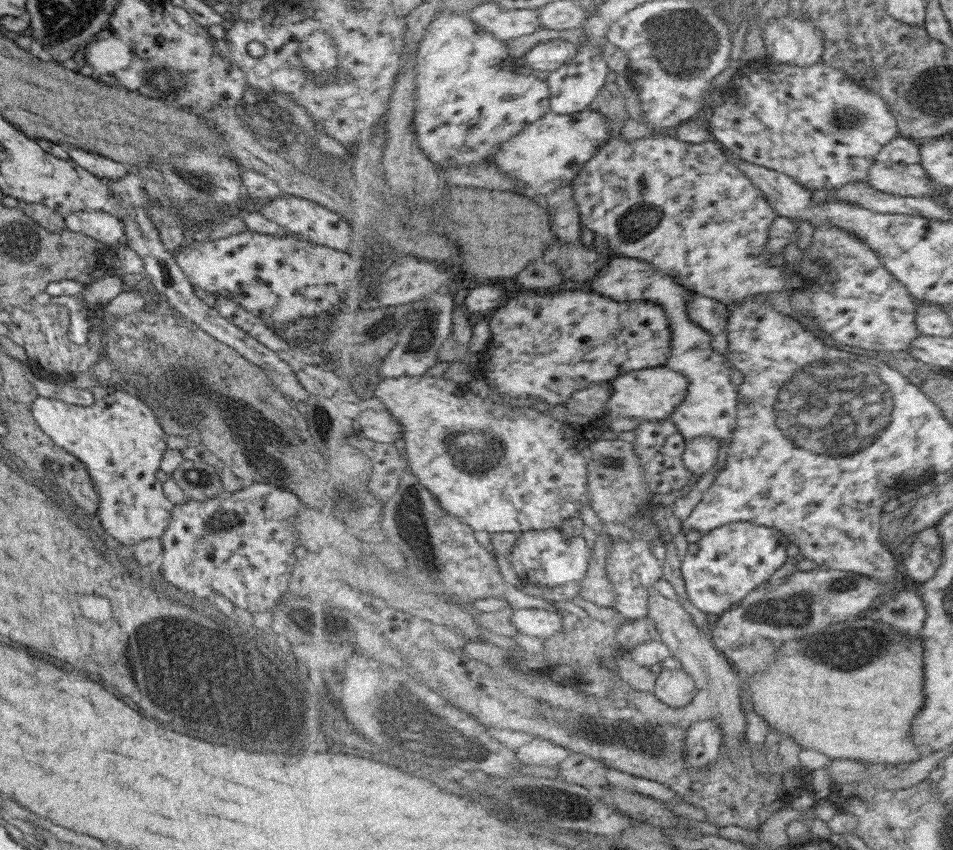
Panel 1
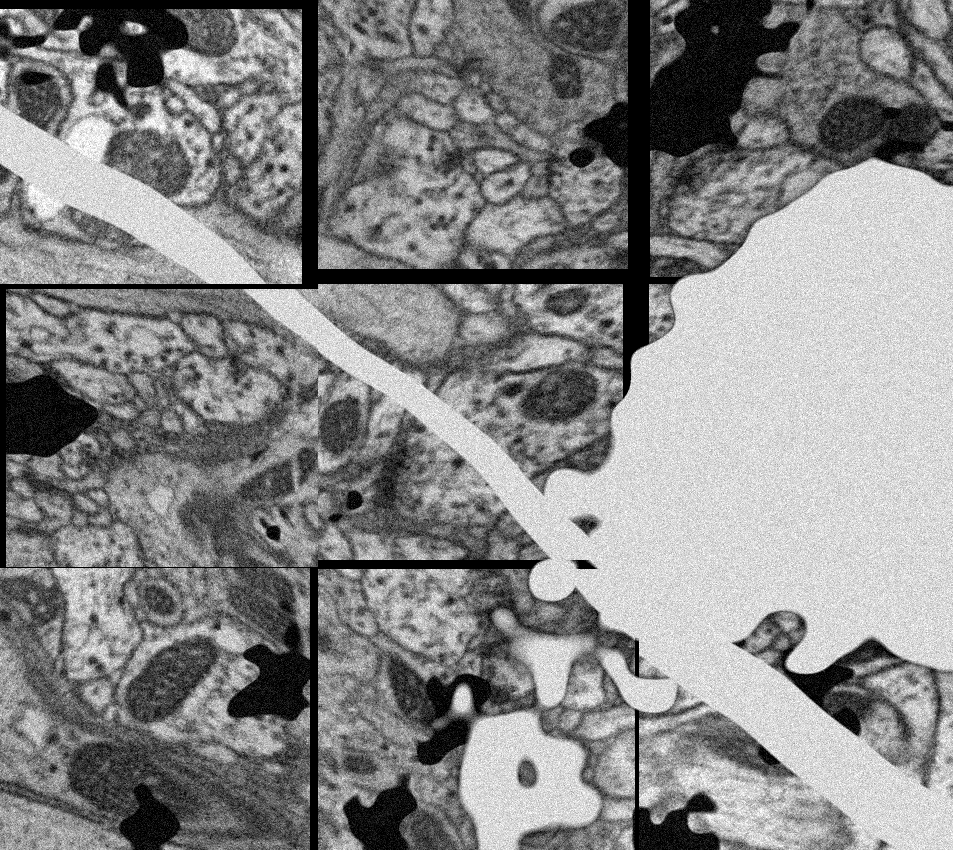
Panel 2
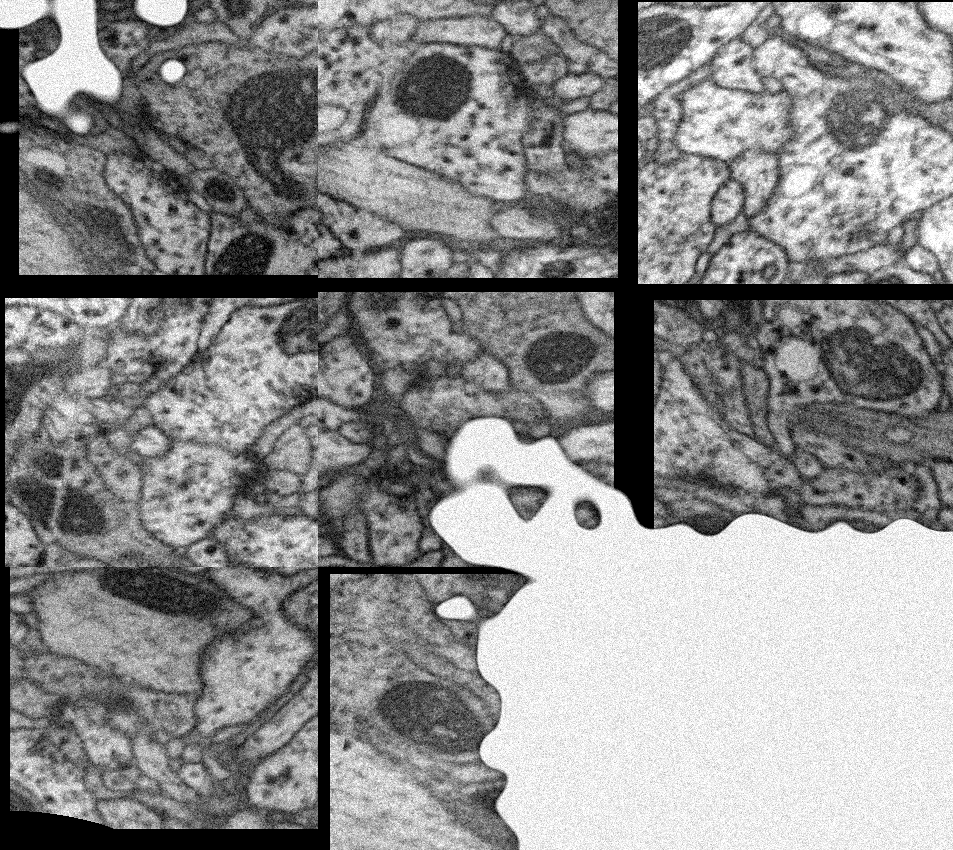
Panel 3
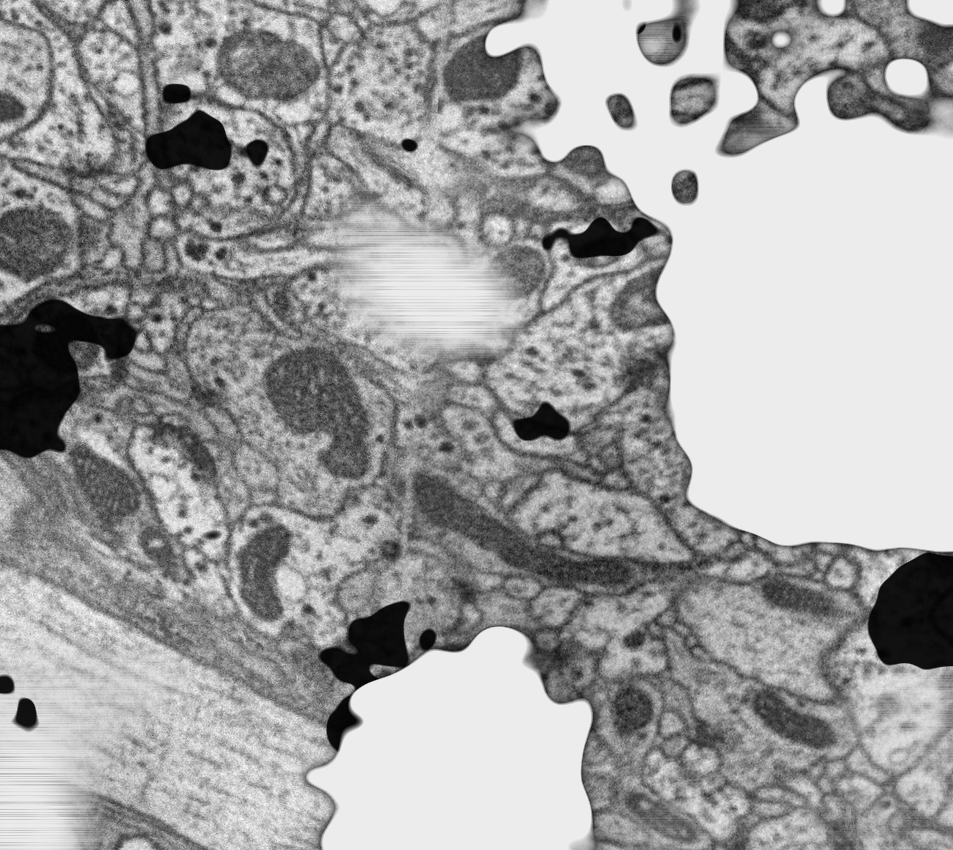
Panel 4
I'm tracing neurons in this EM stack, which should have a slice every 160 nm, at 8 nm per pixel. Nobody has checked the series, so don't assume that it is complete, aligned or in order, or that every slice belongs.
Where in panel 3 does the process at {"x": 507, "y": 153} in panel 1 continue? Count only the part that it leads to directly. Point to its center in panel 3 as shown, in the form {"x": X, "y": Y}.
{"x": 590, "y": 133}

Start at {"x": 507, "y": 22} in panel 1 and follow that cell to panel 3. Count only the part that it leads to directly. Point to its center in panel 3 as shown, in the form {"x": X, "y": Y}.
{"x": 472, "y": 31}

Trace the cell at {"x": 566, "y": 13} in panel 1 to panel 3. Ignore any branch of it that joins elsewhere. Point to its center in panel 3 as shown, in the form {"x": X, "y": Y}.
{"x": 520, "y": 18}

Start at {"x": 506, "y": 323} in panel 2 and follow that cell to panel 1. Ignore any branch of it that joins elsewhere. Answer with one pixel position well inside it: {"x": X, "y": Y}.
{"x": 578, "y": 263}

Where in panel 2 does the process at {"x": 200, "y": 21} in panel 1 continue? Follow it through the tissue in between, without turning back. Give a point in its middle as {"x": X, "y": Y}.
{"x": 205, "y": 112}

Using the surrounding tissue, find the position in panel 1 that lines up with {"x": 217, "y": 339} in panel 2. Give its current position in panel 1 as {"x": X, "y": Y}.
{"x": 269, "y": 213}

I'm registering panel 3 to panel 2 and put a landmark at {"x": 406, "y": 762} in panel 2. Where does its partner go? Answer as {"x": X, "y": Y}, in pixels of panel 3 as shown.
{"x": 442, "y": 633}

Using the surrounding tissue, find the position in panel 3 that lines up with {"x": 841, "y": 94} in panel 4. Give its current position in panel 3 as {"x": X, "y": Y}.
{"x": 460, "y": 408}

